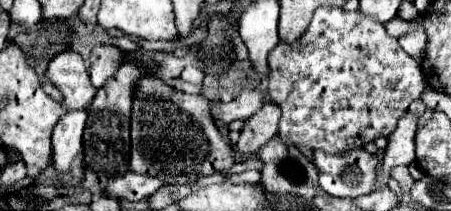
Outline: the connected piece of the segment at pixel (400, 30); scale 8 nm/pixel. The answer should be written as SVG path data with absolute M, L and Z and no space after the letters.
M393 18L393 22L387 22L385 28L387 28L387 32L389 32L391 36L399 38L399 36L403 36L405 32L409 32L409 30L413 28L413 22L405 22L405 20L395 20L395 18Z

